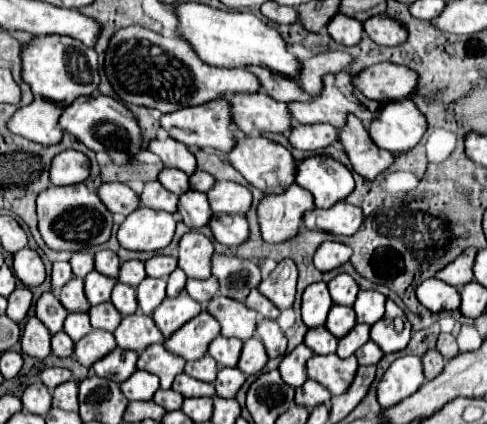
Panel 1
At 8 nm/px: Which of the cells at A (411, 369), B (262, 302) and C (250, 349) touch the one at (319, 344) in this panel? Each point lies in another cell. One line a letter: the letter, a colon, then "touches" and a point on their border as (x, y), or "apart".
A: apart
B: apart
C: apart

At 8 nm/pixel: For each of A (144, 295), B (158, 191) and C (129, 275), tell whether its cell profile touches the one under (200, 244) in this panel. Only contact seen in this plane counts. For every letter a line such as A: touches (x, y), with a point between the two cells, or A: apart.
A: apart
B: apart
C: apart

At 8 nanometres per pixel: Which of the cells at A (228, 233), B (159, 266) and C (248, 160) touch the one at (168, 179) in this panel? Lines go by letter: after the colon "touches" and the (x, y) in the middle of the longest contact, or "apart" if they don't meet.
A: apart
B: apart
C: apart

